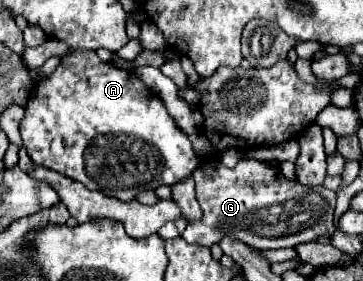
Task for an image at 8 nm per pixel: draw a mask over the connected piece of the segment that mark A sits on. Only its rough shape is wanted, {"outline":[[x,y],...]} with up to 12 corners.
{"outline":[[69,49],[21,121],[33,163],[131,201],[199,165],[133,71]]}

